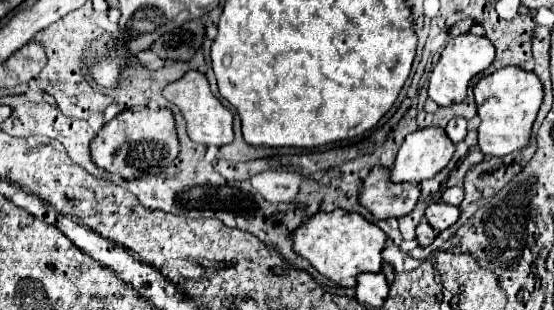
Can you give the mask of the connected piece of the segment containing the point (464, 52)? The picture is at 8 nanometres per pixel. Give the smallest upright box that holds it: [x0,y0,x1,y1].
[429,32,495,106]

